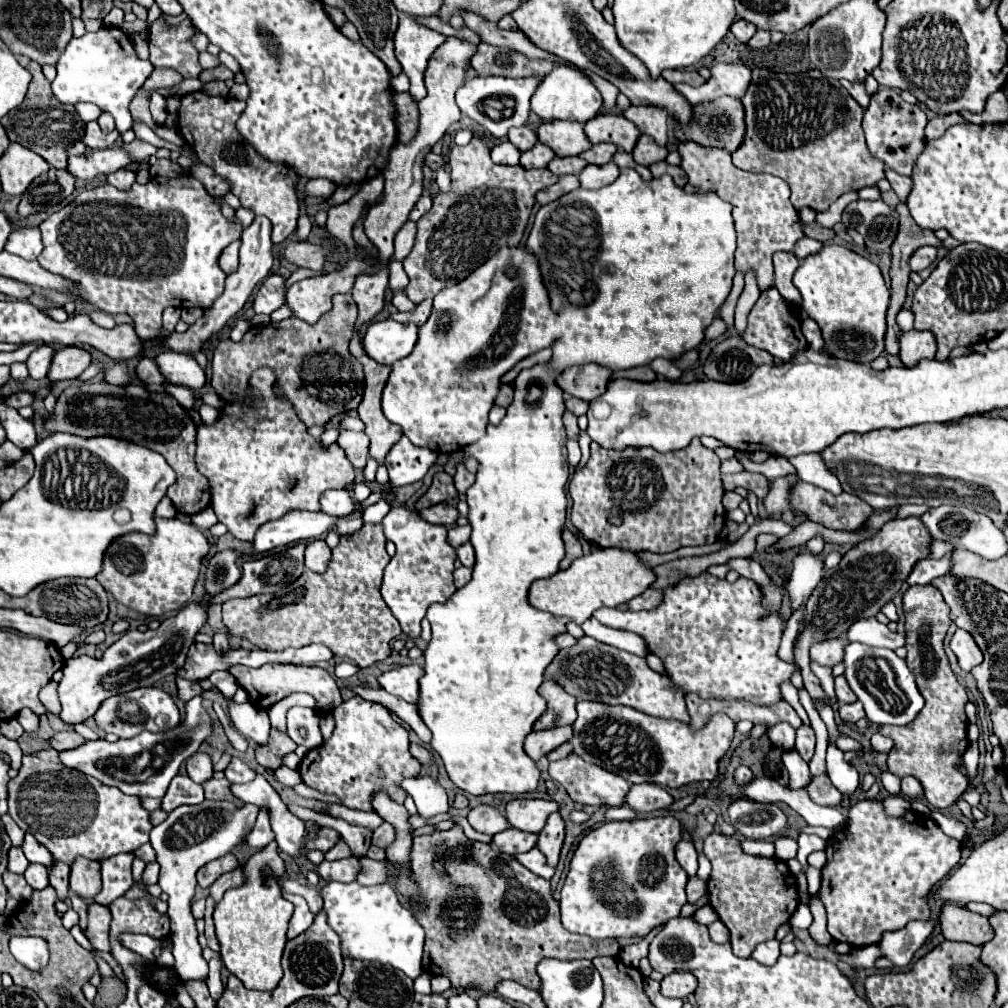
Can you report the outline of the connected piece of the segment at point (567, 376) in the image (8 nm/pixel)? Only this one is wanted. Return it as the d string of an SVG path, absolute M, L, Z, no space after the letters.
M588 363L588 365L564 369L556 377L556 385L572 397L592 401L606 391L610 375L612 375L612 371L608 371L604 367L596 367L594 363Z

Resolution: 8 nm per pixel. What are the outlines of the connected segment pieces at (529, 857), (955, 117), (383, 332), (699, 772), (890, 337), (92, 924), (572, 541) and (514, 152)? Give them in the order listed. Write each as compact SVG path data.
M534 847L532 851L528 851L528 853L518 853L516 855L516 859L526 867L526 869L530 869L532 873L536 873L536 875L540 875L540 877L544 877L544 879L550 879L552 875L554 875L554 867L550 867L548 863L546 863L546 857L542 855L542 851L538 849L538 847Z
M950 113L950 115L938 115L934 117L932 121L928 121L926 125L926 139L938 139L940 135L944 135L944 131L952 125L958 125L958 123L966 123L962 119L962 115L958 113Z
M384 319L368 327L364 335L364 349L374 361L390 365L408 357L416 341L418 341L416 323L398 323L394 319Z
M578 701L578 719L574 721L574 737L570 743L574 745L574 753L580 755L588 763L596 763L620 777L624 777L628 783L658 783L662 787L684 787L688 783L700 783L700 781L718 781L718 763L730 749L732 737L734 737L734 721L724 713L714 713L708 723L692 731L686 723L674 721L674 719L660 719L650 717L642 711L636 711L626 705L604 705L600 701Z
M898 203L896 211L900 213L900 231L896 237L896 243L892 245L892 267L890 267L890 279L892 279L892 297L888 307L888 331L886 331L886 353L898 355L898 337L900 327L896 323L896 315L904 305L906 299L906 287L908 287L908 259L912 253L924 245L940 245L940 241L934 237L932 231L922 229L914 223L906 203Z
M90 903L86 937L90 939L90 943L92 943L98 951L112 951L112 949L110 949L108 933L110 933L110 915L108 915L108 907L100 907L98 903Z
M564 529L562 537L564 537L564 543L566 543L566 557L562 559L560 567L562 569L568 569L576 557L582 557L582 545L580 545L578 537L574 533L570 533L568 529Z
M502 139L498 145L492 147L492 161L498 165L518 165L518 159L520 151L508 139Z

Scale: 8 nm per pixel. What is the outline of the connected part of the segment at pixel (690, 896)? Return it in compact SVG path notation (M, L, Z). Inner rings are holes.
M698 875L690 877L690 881L686 885L687 900L692 903L696 899L700 899L706 893L706 881L702 881Z

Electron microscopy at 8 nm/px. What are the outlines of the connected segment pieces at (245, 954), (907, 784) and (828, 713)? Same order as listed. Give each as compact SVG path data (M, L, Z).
M272 841L260 853L252 855L244 865L246 883L238 889L228 891L216 905L214 923L220 943L220 957L224 967L236 975L246 989L272 991L282 977L282 951L286 945L288 921L292 917L292 903L282 899L280 879L286 867Z
M904 777L902 779L902 795L908 799L920 799L922 797L922 787L918 779L912 777Z
M816 705L816 709L818 709L818 713L820 713L822 721L826 723L828 733L830 733L830 735L836 735L836 733L838 733L838 729L836 729L836 723L834 723L834 713L832 713L832 707L826 707L826 705Z

